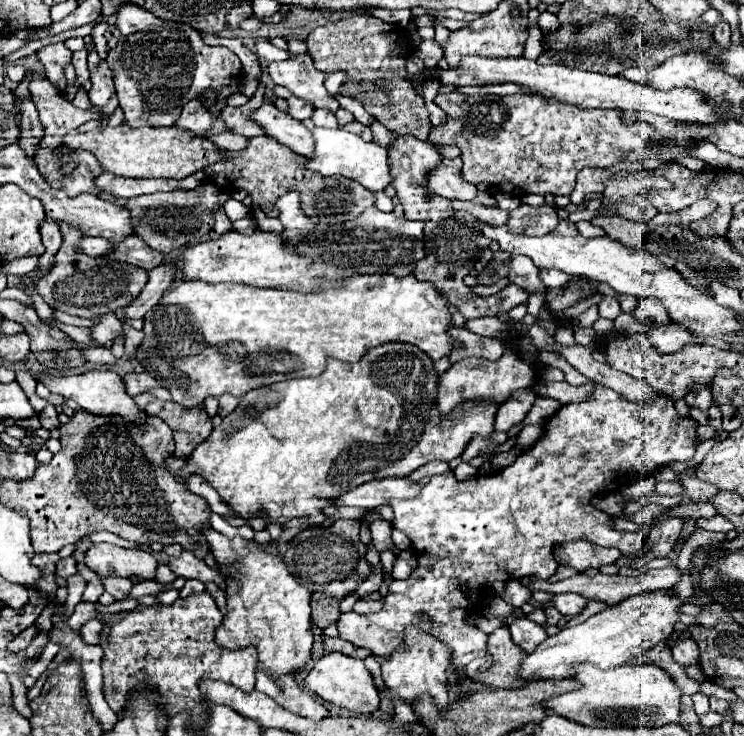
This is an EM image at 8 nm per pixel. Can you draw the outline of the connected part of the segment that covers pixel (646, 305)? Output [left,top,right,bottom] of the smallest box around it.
[636,298,670,326]

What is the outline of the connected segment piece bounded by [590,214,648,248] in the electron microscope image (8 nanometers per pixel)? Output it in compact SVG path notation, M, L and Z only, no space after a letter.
M608 214L608 216L596 216L590 220L594 226L600 226L606 236L610 236L612 240L618 240L622 242L624 246L640 246L644 242L644 234L648 230L646 224L640 224L640 222L632 222L632 220L626 220L622 216L614 216L614 214Z

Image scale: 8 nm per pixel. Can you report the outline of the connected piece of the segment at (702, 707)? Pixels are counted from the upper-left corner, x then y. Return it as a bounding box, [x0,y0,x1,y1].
[692,692,710,716]

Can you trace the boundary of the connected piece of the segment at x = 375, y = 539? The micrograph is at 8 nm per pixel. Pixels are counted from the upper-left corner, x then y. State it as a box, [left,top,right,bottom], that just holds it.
[370,520,394,552]

